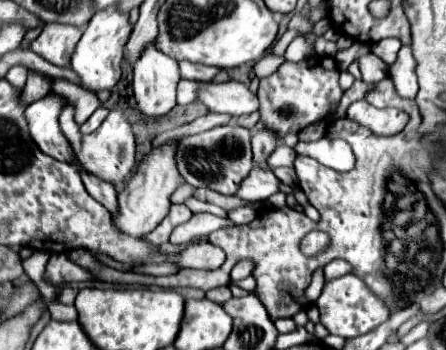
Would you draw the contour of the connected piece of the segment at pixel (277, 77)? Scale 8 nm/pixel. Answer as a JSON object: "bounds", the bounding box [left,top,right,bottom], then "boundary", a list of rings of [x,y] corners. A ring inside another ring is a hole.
{"bounds":[258,55,342,137],"boundary":[[[312,55],[310,61],[284,63],[274,75],[260,79],[258,97],[260,97],[260,119],[266,127],[278,129],[280,137],[288,131],[300,131],[310,123],[322,119],[332,101],[340,101],[342,89],[338,85],[338,67],[332,57]],[[272,123],[272,125],[270,125]],[[278,125],[278,127],[276,127]]]}

